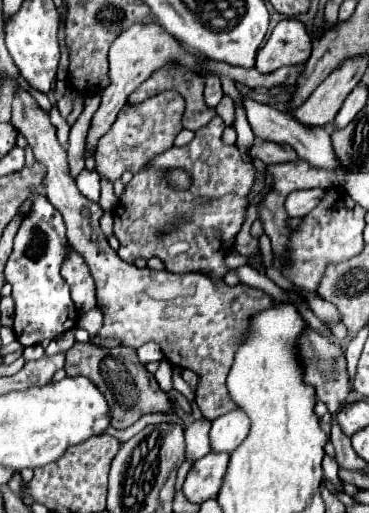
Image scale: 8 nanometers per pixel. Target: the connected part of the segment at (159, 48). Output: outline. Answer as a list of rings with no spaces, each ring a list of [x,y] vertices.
[[[135,24],[131,26],[129,30],[125,30],[113,44],[111,44],[111,50],[109,50],[109,76],[111,76],[111,86],[107,86],[101,96],[101,106],[99,110],[95,112],[93,116],[93,122],[91,122],[91,128],[87,132],[87,140],[85,140],[85,158],[93,156],[95,152],[95,146],[99,142],[99,138],[111,128],[111,124],[115,122],[119,110],[127,104],[127,96],[137,88],[141,86],[157,68],[165,66],[165,64],[171,64],[171,62],[181,62],[181,64],[187,64],[193,72],[199,72],[203,74],[203,70],[209,70],[211,74],[225,74],[225,76],[231,76],[235,82],[243,82],[247,84],[249,88],[271,88],[271,86],[293,86],[295,80],[299,78],[299,72],[303,70],[303,66],[299,68],[281,68],[281,70],[275,70],[271,74],[259,74],[255,68],[251,70],[245,70],[245,68],[239,68],[239,66],[231,66],[231,64],[225,64],[225,62],[211,62],[211,60],[201,60],[201,58],[195,58],[191,56],[189,52],[185,52],[177,40],[173,36],[169,36],[161,26],[157,24]]]

